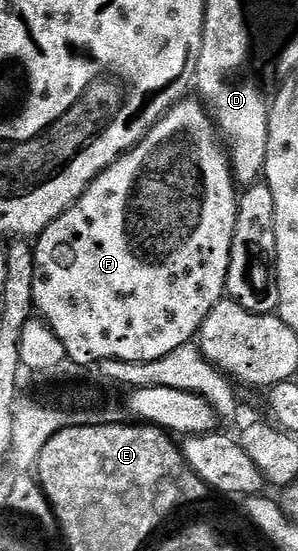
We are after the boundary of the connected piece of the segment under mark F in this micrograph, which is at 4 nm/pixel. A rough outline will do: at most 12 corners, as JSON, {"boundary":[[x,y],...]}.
{"boundary":[[171,106],[35,239],[79,364],[150,362],[225,297],[238,183]]}

